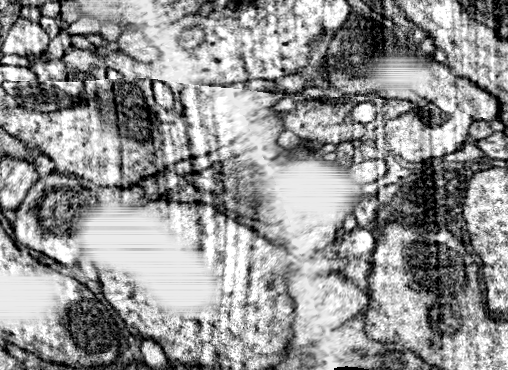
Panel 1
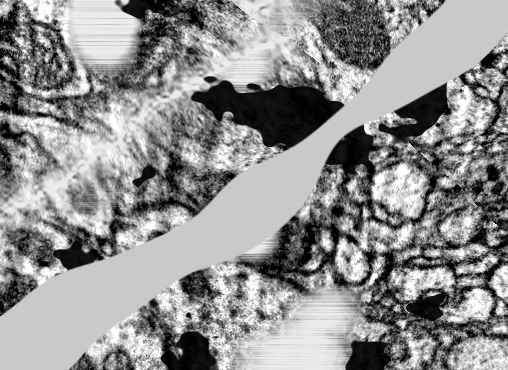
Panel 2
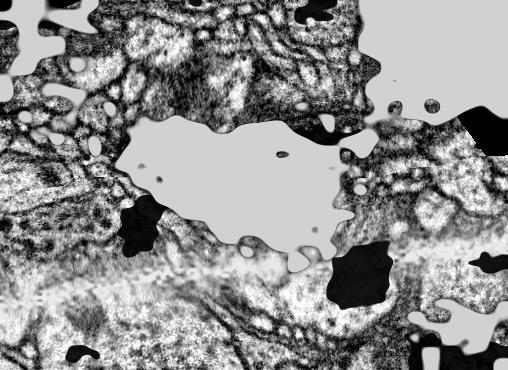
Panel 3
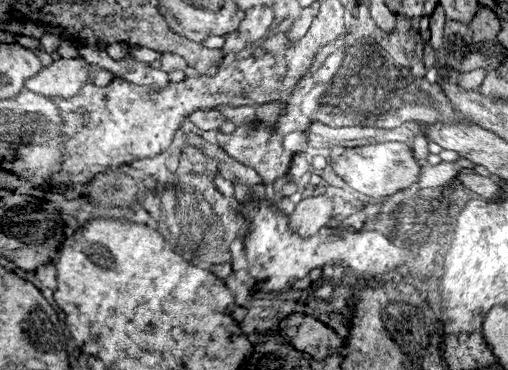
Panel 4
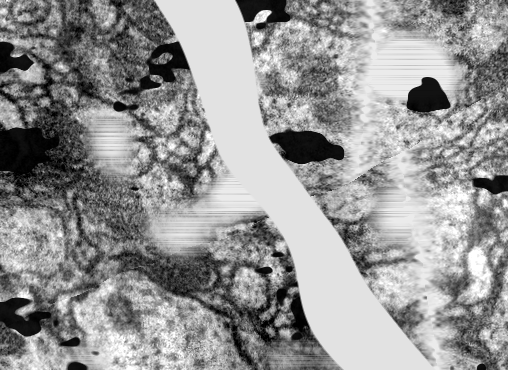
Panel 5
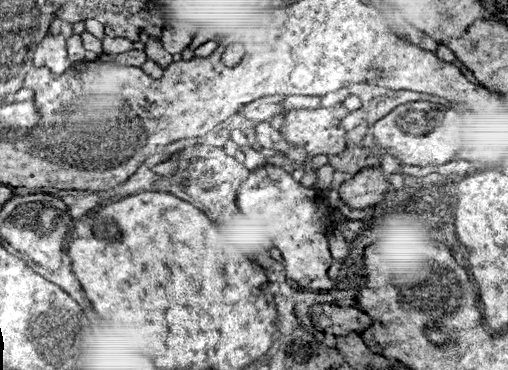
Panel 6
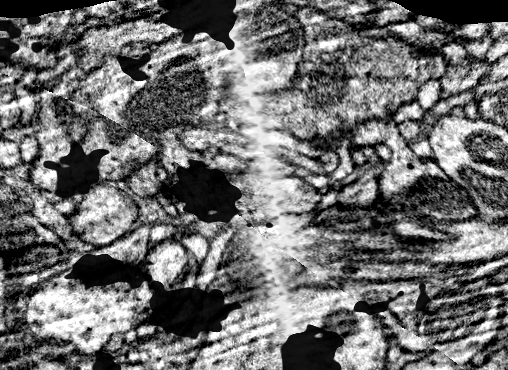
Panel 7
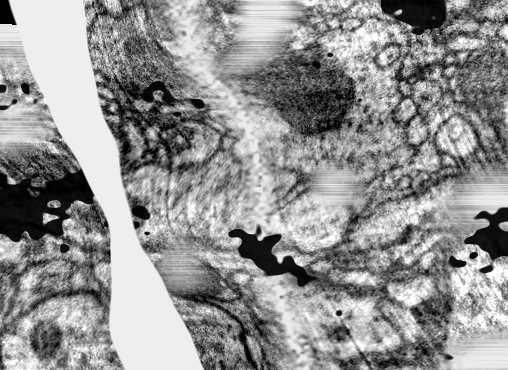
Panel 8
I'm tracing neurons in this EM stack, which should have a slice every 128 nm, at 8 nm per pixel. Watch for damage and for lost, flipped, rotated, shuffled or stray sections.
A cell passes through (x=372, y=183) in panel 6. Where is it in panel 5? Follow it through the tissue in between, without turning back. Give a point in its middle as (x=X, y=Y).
(x=249, y=292)

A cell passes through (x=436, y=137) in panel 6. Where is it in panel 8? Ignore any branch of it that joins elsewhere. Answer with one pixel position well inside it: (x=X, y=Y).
(x=316, y=223)

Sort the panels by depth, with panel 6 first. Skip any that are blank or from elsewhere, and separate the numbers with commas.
6, 1, 4, 3, 7, 8, 2, 5

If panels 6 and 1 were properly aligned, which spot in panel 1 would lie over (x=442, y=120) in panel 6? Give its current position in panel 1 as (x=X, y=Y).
(x=458, y=118)

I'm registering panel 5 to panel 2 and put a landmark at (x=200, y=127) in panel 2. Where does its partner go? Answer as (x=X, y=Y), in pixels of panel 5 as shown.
(x=117, y=211)

